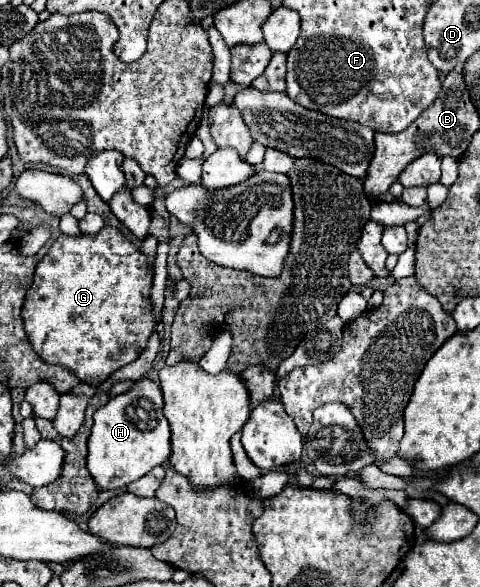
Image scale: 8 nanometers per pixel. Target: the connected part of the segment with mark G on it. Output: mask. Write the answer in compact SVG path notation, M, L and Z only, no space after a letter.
M104 227L96 235L60 235L36 265L34 283L22 307L22 321L30 345L46 361L64 365L78 375L80 381L100 385L114 371L138 359L154 329L150 309L152 275L148 273L146 255L140 253L118 229Z

